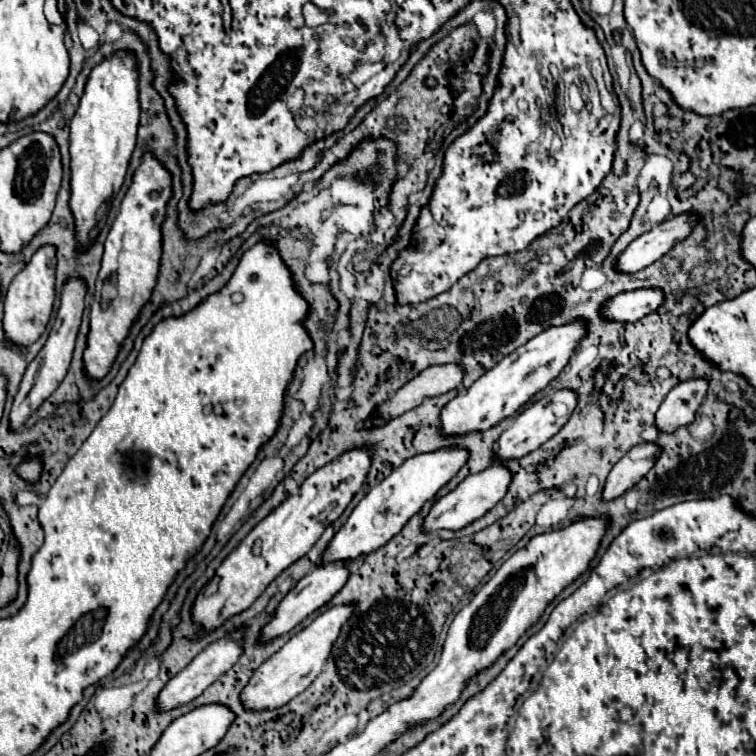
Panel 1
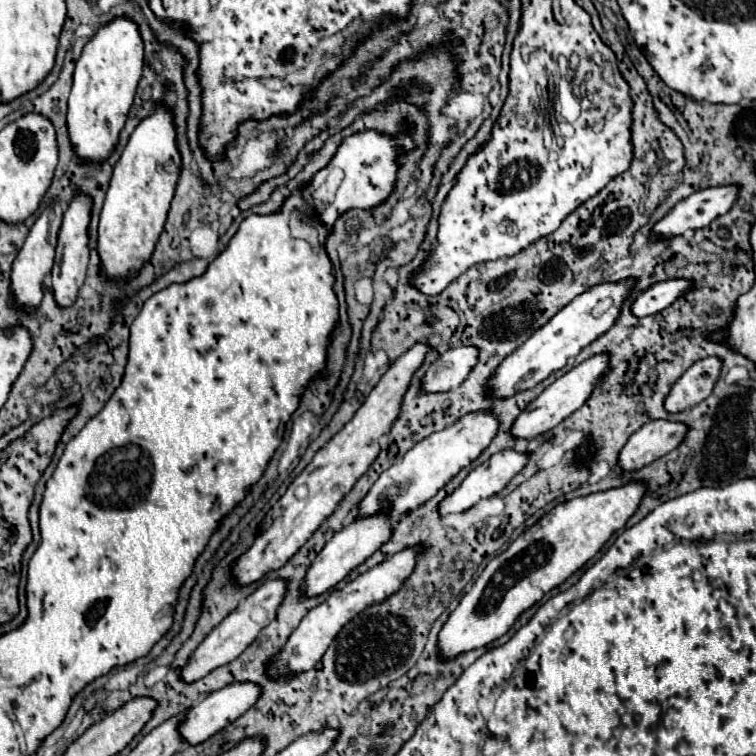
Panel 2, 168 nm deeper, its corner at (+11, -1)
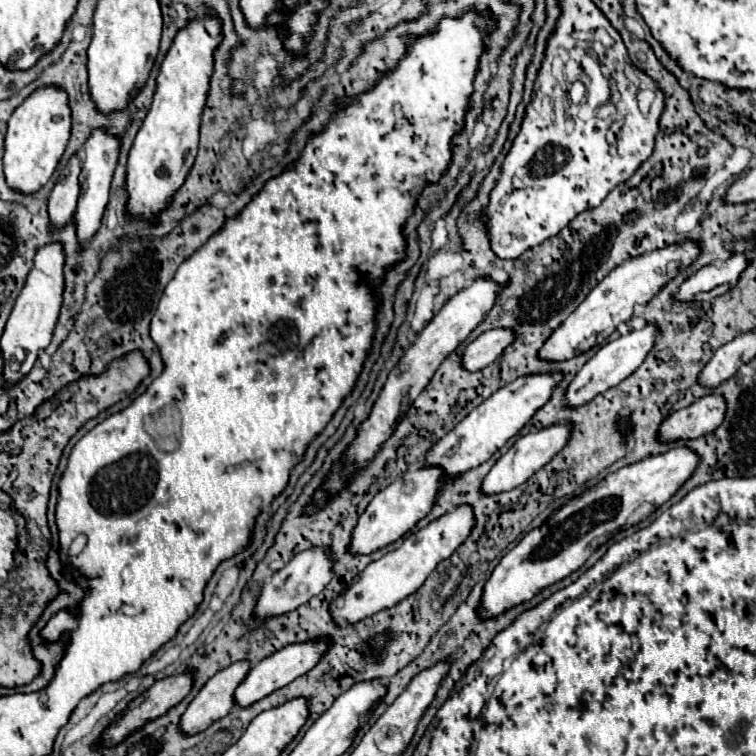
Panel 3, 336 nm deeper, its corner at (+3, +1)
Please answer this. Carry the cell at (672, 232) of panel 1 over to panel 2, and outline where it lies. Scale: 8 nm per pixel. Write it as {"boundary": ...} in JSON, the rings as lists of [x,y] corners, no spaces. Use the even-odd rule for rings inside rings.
{"boundary":[[[727,184],[695,192],[693,196],[681,200],[663,220],[653,226],[651,238],[673,238],[689,228],[705,228],[717,216],[729,212],[739,196],[739,190],[741,186]]]}

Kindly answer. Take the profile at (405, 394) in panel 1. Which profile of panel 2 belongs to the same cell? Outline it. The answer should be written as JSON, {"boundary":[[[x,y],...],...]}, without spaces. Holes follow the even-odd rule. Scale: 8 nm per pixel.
{"boundary":[[[459,346],[447,350],[439,356],[423,378],[425,392],[447,392],[457,388],[471,372],[473,364],[477,364],[477,348],[473,346]]]}

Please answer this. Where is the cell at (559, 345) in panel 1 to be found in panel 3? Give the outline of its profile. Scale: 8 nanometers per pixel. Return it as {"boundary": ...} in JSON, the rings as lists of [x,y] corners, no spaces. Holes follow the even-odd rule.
{"boundary":[[[683,242],[623,262],[587,294],[587,298],[571,312],[571,316],[567,316],[567,320],[557,330],[553,330],[553,334],[539,350],[539,358],[547,362],[565,362],[577,356],[577,348],[587,338],[593,336],[595,344],[605,342],[617,330],[619,322],[627,322],[633,316],[635,304],[647,304],[671,278],[677,276],[677,272],[683,268],[683,262],[689,266],[697,254],[699,246],[695,242]]]}

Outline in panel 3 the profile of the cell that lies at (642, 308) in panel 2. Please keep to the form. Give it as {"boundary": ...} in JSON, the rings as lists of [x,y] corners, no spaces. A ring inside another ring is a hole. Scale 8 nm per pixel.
{"boundary":[[[733,254],[729,260],[721,264],[703,266],[679,286],[679,290],[673,294],[673,300],[677,302],[711,300],[719,294],[725,294],[737,282],[741,270],[745,270],[743,254]]]}

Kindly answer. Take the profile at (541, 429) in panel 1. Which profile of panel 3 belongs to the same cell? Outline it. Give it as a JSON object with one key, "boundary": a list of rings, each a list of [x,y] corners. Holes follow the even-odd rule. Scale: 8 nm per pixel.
{"boundary":[[[647,324],[647,326],[641,328],[641,330],[631,330],[627,336],[621,336],[621,338],[617,338],[617,340],[607,342],[607,344],[575,374],[575,378],[573,378],[571,384],[567,386],[565,396],[563,396],[565,406],[567,406],[567,408],[579,408],[579,406],[591,402],[597,394],[603,394],[605,390],[617,386],[621,380],[625,380],[627,376],[631,376],[631,374],[641,366],[641,362],[645,360],[647,352],[653,348],[655,336],[657,336],[657,328],[655,328],[653,324]]]}

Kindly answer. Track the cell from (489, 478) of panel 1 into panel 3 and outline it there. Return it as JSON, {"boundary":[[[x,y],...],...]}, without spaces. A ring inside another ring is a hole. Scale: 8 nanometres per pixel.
{"boundary":[[[551,426],[545,430],[533,430],[527,436],[517,438],[517,442],[493,464],[489,474],[483,478],[481,492],[493,496],[517,488],[521,482],[529,480],[541,466],[545,466],[567,444],[569,436],[571,436],[571,426]]]}

